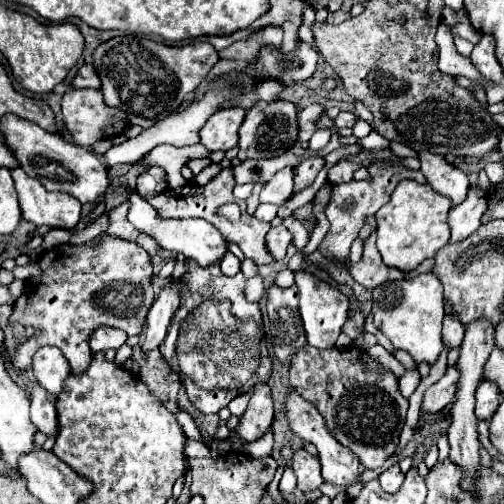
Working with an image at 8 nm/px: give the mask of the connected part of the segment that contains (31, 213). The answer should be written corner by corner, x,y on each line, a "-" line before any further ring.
11,168
23,218
41,226
51,224
55,228
75,228
81,216
81,202
65,192
49,192
39,180
27,176
21,168

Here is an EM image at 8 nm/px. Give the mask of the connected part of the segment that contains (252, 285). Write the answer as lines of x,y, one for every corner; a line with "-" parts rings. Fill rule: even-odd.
259,276
247,280
247,286
245,286
245,296
249,302
259,302
261,296
265,292
265,286
263,286
263,280

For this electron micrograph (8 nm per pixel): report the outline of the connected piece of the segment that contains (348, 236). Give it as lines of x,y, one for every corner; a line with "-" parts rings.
369,166
369,180
361,180
361,182
347,182
347,184
337,184
331,192
331,200
329,200
329,206
325,210
327,214
327,220
331,222
331,228
327,232
327,236
323,238
323,242
319,244
319,250
325,258
337,262
337,264
343,264
349,260
349,246
351,242
355,240
355,236
359,234
361,226
363,226
363,220
369,216
369,214
375,214
389,198
391,198
391,192
395,190
395,186
409,178
409,180
415,180
419,184
425,184
425,178
421,176
421,172
413,172
413,170
407,170
407,168
399,168
399,166
391,166
391,168
375,168
375,166

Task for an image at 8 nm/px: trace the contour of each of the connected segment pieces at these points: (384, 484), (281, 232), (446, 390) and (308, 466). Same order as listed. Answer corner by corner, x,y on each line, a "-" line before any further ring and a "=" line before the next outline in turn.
399,464
391,466
389,470
385,470
385,472
379,476
381,488
383,488
385,492
397,492
397,490
401,488
403,480
405,480
405,474
401,474
401,470
399,470
=
281,224
277,228
271,228
265,236
265,248
275,260
283,260
287,246
291,244
291,232
=
455,366
447,368
445,376
443,376
439,382
435,382
435,384
425,392
425,398
423,398
421,408
427,410
429,414
435,414
435,412
439,412
443,406
451,404
453,398
455,398
455,392
457,392
457,376
459,376
459,372
457,372
=
297,450
295,452
293,470
295,470
295,476
297,476
297,488
303,490
303,492
317,490
323,484
319,458
309,454
307,450

